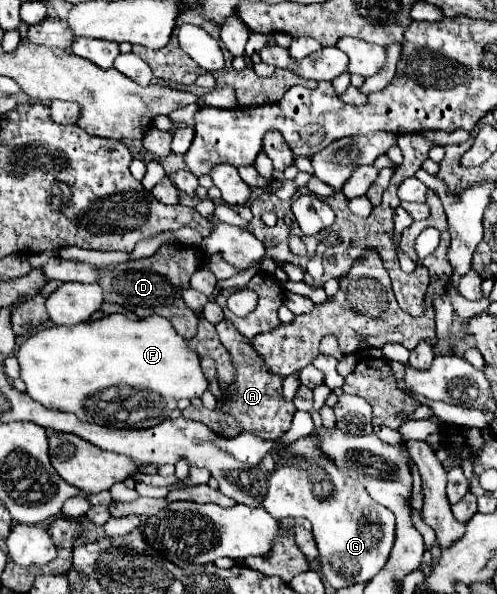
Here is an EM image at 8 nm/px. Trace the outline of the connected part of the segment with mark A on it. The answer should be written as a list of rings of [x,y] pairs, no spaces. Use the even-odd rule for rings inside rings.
[[[227,318],[221,320],[217,324],[217,334],[219,334],[221,344],[229,350],[231,364],[237,372],[235,382],[225,390],[225,400],[221,402],[221,406],[215,406],[213,410],[207,410],[205,406],[201,406],[201,408],[189,406],[183,410],[183,418],[203,422],[205,426],[209,426],[215,434],[219,434],[223,438],[233,438],[233,436],[239,436],[241,432],[251,432],[263,440],[275,440],[277,436],[281,436],[283,432],[289,430],[291,418],[295,414],[293,402],[287,402],[281,396],[283,378],[277,374],[269,374],[265,370],[263,360],[251,348],[251,340],[241,336],[235,330],[235,326],[231,324],[231,320],[227,320]]]

